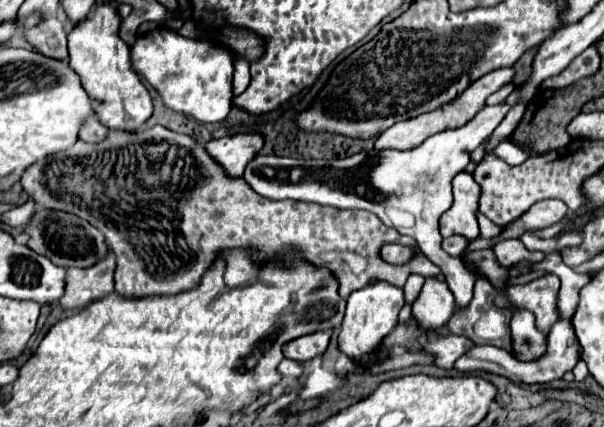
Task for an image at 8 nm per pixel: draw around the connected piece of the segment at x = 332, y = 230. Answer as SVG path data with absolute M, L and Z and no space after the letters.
M93 115L85 119L85 125L81 125L79 137L83 141L77 141L71 149L55 153L53 157L47 157L45 163L35 163L25 169L21 175L21 185L35 203L43 205L45 209L73 213L95 225L107 237L111 251L117 255L115 291L123 297L141 299L149 295L173 295L195 289L205 269L209 269L215 259L219 259L221 253L229 249L245 249L255 265L265 265L281 257L289 257L295 249L297 257L309 261L315 267L325 267L335 273L343 299L347 299L349 293L365 287L371 277L403 287L407 277L413 273L423 277L439 275L437 265L433 265L425 255L415 255L401 267L385 263L379 257L381 245L401 243L407 247L415 247L415 241L411 237L399 235L395 229L385 227L377 215L367 211L323 207L319 203L265 199L257 195L243 179L227 177L197 141L187 135L173 133L161 125L155 125L153 129L143 127L137 133L109 133L109 129L103 127Z

